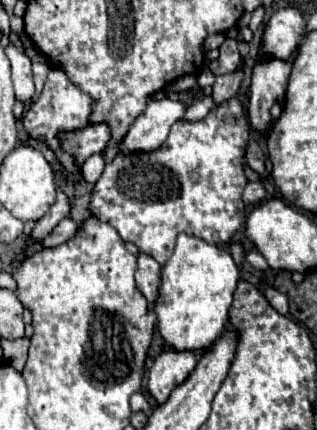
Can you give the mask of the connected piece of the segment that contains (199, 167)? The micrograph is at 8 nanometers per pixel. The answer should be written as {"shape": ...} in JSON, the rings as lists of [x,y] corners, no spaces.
{"shape":[[[238,97],[224,101],[202,121],[178,121],[172,125],[168,141],[160,149],[152,153],[118,155],[110,165],[106,165],[92,191],[92,213],[100,221],[110,223],[124,241],[134,243],[140,251],[148,251],[148,255],[152,255],[160,265],[164,265],[172,255],[178,233],[204,235],[204,241],[210,245],[226,243],[242,227],[246,215],[242,189],[248,181],[242,171],[242,161],[248,141],[248,119],[244,117],[244,107]]]}

